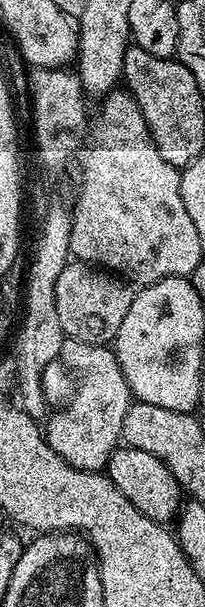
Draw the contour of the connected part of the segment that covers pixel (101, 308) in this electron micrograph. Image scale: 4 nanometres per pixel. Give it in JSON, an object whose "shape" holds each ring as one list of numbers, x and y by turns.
{"shape":[[70,261,55,284,58,323,69,340,109,344,115,340,134,297,133,288,121,278,90,263]]}

